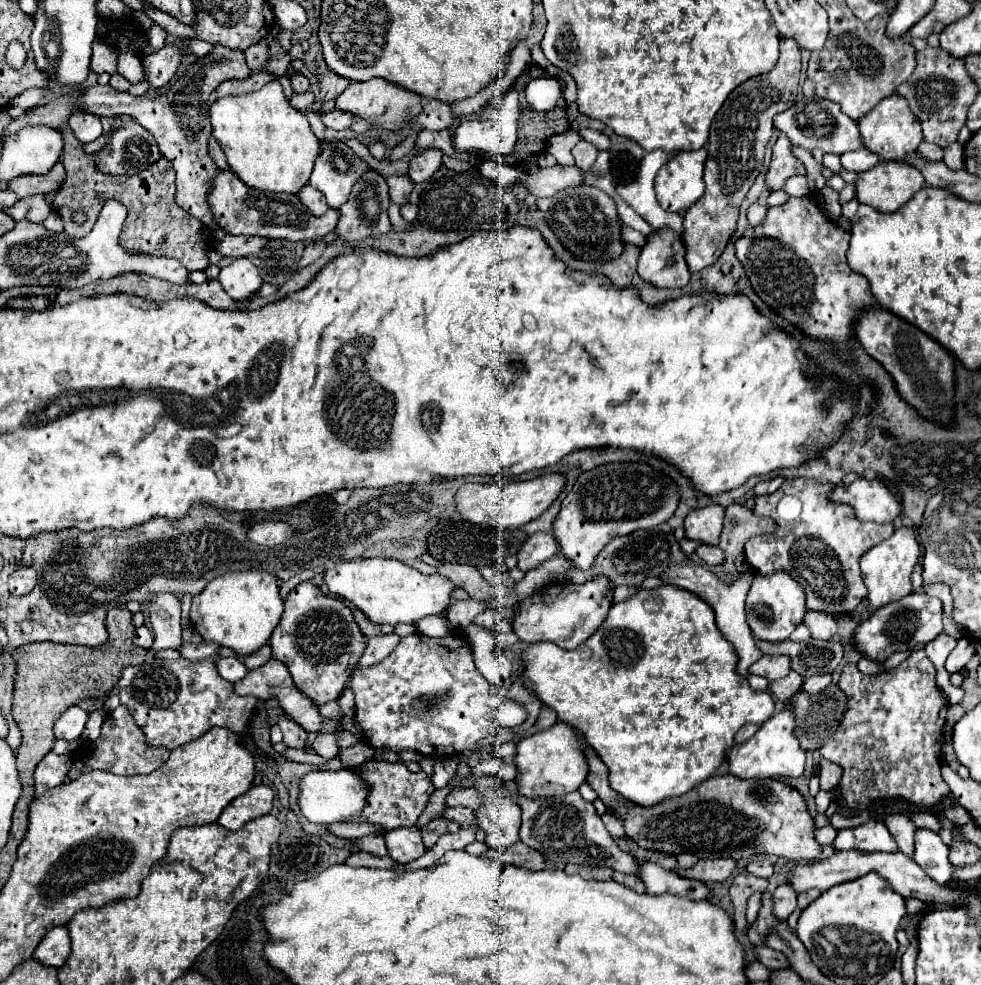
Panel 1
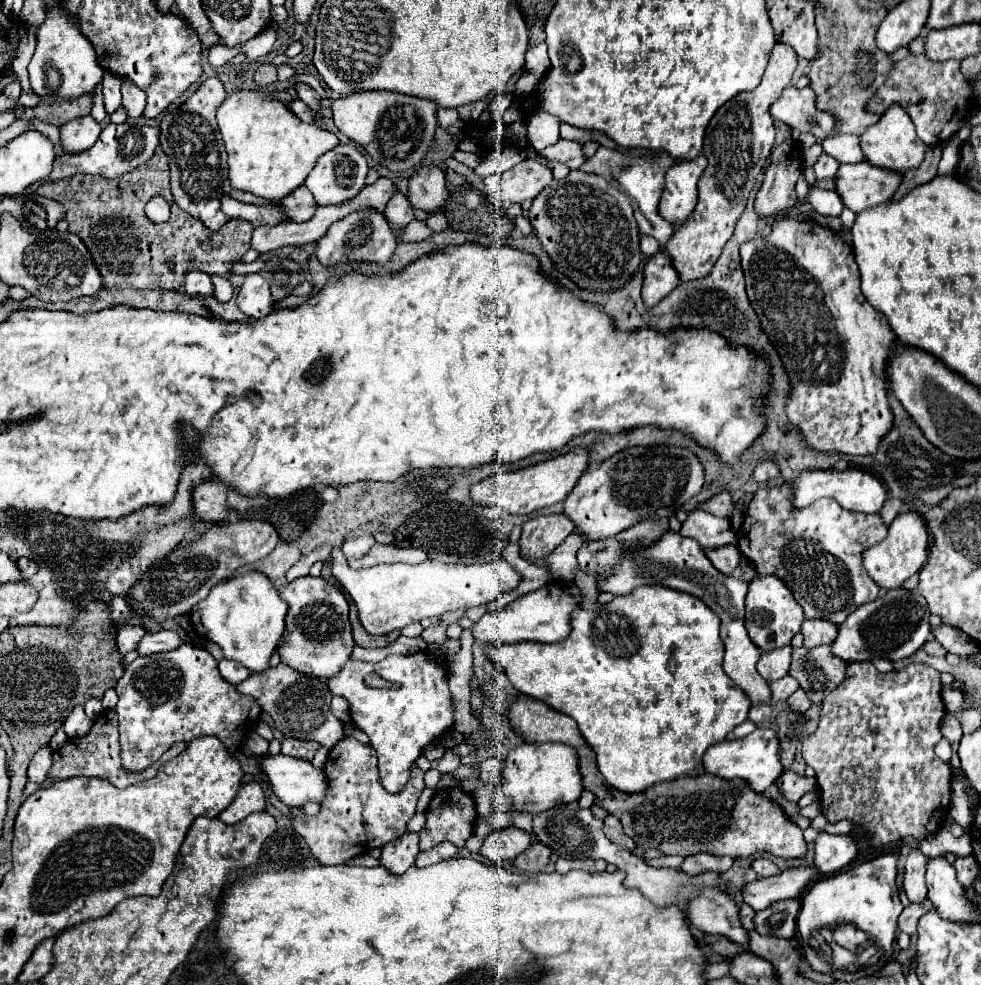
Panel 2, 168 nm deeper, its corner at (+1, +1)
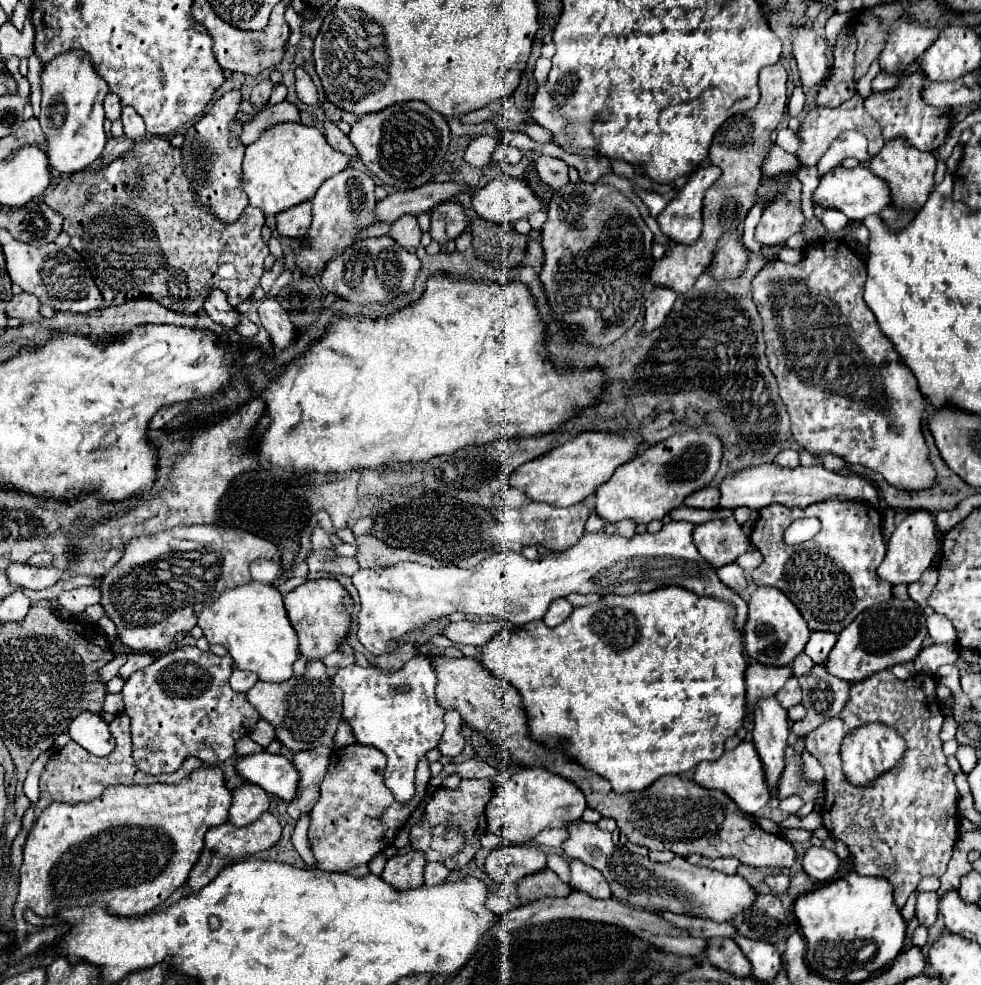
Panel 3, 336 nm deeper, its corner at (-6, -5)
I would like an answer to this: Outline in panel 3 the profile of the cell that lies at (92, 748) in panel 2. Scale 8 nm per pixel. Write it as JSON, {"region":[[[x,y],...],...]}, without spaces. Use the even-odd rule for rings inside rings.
{"region":[[[120,713],[114,717],[114,721],[110,723],[110,733],[116,741],[116,747],[110,755],[106,757],[94,757],[92,753],[88,753],[86,749],[82,749],[78,743],[70,741],[66,747],[58,749],[52,757],[50,763],[46,765],[46,771],[42,773],[40,779],[40,799],[36,801],[36,817],[42,813],[42,809],[46,805],[50,805],[52,801],[66,801],[66,803],[80,803],[80,801],[90,801],[96,799],[98,795],[102,795],[102,791],[110,785],[152,785],[152,783],[174,783],[180,781],[182,777],[188,777],[196,767],[202,765],[200,759],[196,757],[188,757],[182,767],[170,775],[158,775],[158,777],[150,777],[150,775],[142,775],[142,771],[138,771],[132,763],[132,741],[130,741],[130,719]]]}

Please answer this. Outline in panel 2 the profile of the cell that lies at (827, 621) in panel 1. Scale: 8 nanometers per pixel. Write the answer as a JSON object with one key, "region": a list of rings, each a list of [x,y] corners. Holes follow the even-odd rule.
{"region":[[[807,619],[803,621],[801,633],[805,637],[805,647],[815,649],[819,645],[831,645],[837,637],[837,625],[831,625],[829,621],[819,619]]]}

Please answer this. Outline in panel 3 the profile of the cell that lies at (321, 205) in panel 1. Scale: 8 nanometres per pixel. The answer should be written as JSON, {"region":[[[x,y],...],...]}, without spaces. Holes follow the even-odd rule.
{"region":[[[304,201],[276,215],[276,229],[284,237],[302,237],[308,233],[312,223],[312,203]]]}

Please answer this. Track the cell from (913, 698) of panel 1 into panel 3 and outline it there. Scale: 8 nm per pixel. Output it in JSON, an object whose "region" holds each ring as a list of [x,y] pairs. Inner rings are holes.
{"region":[[[886,669],[886,671],[878,671],[878,673],[874,673],[874,675],[866,677],[866,679],[862,679],[860,683],[852,683],[852,687],[850,687],[850,699],[848,699],[846,707],[844,707],[834,719],[822,723],[816,731],[810,731],[810,733],[804,737],[804,739],[806,739],[806,751],[808,751],[810,755],[814,755],[814,757],[822,763],[822,767],[824,767],[824,771],[826,771],[826,779],[824,779],[826,799],[824,799],[824,805],[822,805],[822,809],[820,809],[822,819],[824,819],[824,827],[828,829],[828,833],[830,833],[832,837],[836,837],[836,839],[840,839],[842,843],[848,845],[850,855],[852,855],[852,859],[854,859],[854,867],[856,867],[856,871],[858,871],[860,875],[880,875],[880,877],[886,877],[886,879],[892,883],[892,887],[894,887],[894,903],[896,903],[900,909],[904,907],[904,903],[906,903],[906,899],[910,897],[910,893],[918,887],[918,883],[920,883],[922,877],[926,877],[926,875],[942,875],[942,873],[946,871],[946,865],[948,865],[948,861],[950,861],[950,857],[952,857],[952,851],[954,851],[954,843],[956,843],[956,839],[958,839],[958,833],[956,833],[956,831],[958,831],[958,789],[956,789],[956,785],[954,785],[954,775],[952,775],[952,771],[950,771],[948,765],[946,765],[946,755],[942,753],[940,731],[942,731],[944,715],[942,715],[942,711],[940,711],[940,703],[938,703],[938,697],[936,697],[936,683],[930,683],[930,685],[928,685],[928,679],[932,679],[932,677],[914,675],[914,677],[906,679],[906,681],[900,681],[900,679],[896,679],[896,677],[892,675],[890,669]],[[872,723],[882,723],[882,725],[888,725],[888,727],[896,729],[898,735],[906,741],[906,751],[904,751],[902,761],[900,761],[898,767],[886,771],[884,775],[876,777],[872,783],[868,783],[868,785],[864,785],[864,787],[856,787],[856,785],[852,785],[852,783],[846,779],[846,775],[844,775],[844,771],[842,771],[840,747],[842,747],[842,741],[844,741],[844,737],[846,737],[848,733],[852,733],[856,727],[864,727],[864,725],[872,725]]]}

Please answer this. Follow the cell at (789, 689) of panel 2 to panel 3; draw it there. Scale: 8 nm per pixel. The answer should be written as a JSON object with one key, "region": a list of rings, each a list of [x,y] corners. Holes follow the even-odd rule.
{"region":[[[790,677],[790,679],[786,681],[786,685],[776,693],[776,699],[780,701],[780,705],[782,705],[784,709],[790,709],[792,705],[800,703],[802,691],[800,691],[800,687],[798,687],[798,679],[796,679],[796,677]]]}

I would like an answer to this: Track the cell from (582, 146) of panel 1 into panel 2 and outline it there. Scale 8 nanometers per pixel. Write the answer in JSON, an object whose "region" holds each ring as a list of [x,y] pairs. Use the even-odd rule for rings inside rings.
{"region":[[[557,141],[555,145],[549,145],[545,149],[539,151],[539,157],[547,159],[547,161],[559,161],[565,163],[569,169],[579,169],[587,159],[581,151],[581,145],[575,141]]]}

